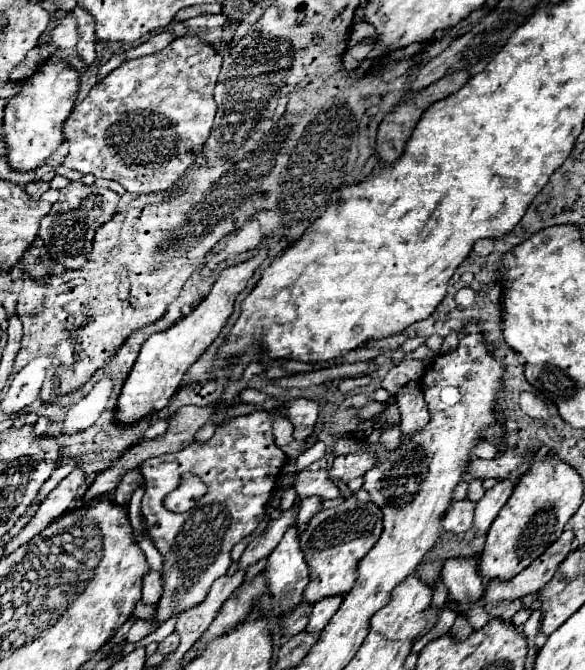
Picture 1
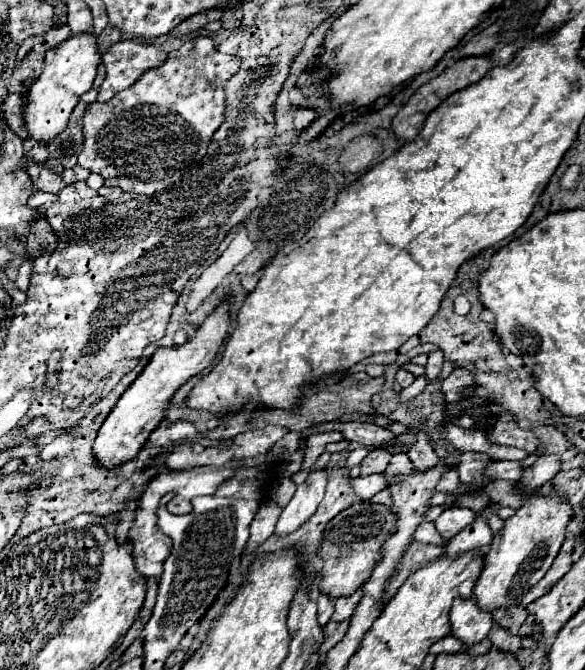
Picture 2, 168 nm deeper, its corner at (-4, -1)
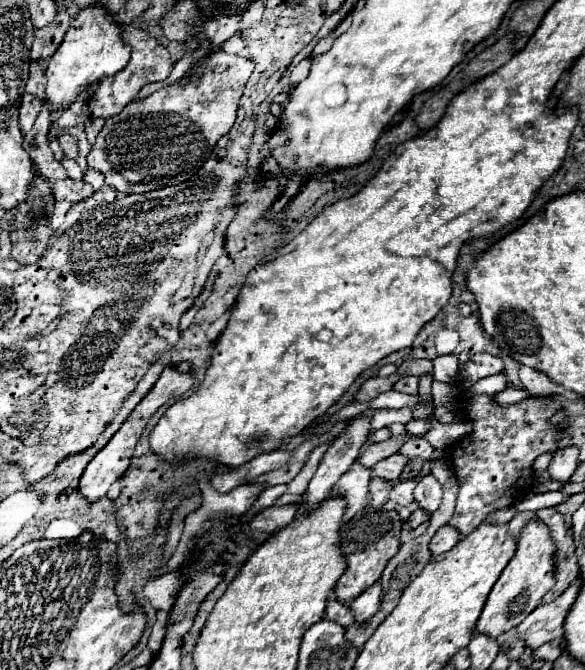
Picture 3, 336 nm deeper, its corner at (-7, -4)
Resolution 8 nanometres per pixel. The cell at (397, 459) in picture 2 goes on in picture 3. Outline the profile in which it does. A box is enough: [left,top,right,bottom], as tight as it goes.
[390,480,414,504]

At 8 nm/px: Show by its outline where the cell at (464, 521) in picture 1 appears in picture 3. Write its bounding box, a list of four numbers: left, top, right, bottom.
[430,526,460,556]

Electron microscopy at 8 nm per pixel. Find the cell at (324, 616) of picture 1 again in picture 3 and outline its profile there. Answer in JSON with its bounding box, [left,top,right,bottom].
[350,582,382,622]

